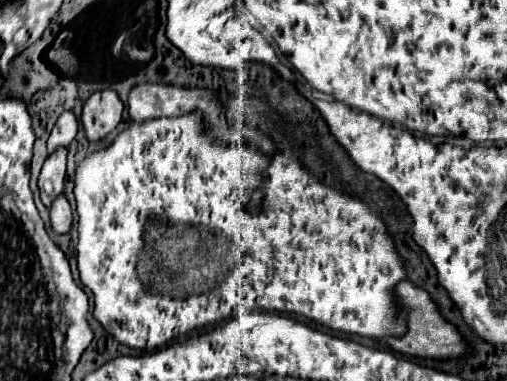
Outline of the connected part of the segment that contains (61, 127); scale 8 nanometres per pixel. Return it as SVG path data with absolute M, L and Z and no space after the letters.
M65 110L49 134L47 150L53 152L57 146L69 146L77 134L77 126L79 126L79 122L77 122L75 114L71 110Z

